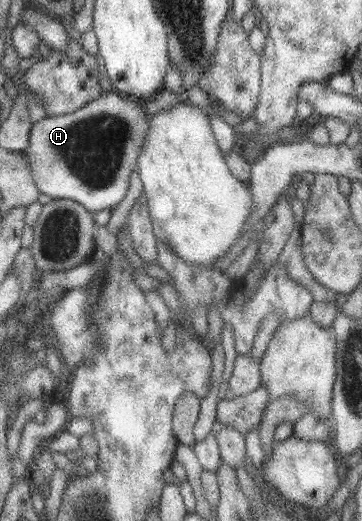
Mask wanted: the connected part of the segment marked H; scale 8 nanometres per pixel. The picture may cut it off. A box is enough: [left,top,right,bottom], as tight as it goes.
[20,90,150,214]

